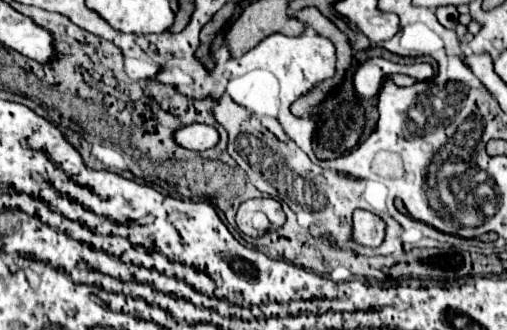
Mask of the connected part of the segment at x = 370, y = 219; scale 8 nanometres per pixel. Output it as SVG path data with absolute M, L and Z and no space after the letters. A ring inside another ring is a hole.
M370 211L352 213L352 239L362 247L378 247L384 239L384 221Z

